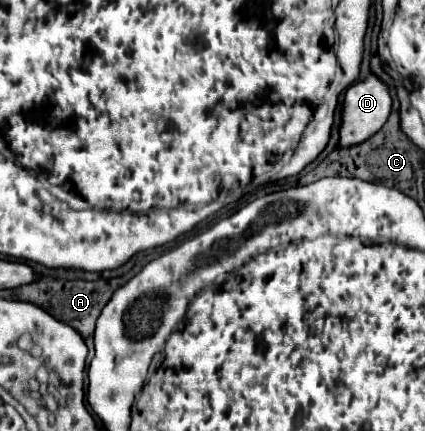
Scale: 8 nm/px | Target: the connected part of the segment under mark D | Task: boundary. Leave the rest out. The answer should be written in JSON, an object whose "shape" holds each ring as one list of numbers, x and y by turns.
{"shape":[[371,73,365,81,359,81,359,83,351,85,345,93,339,145,341,147,351,147,351,145,363,143,369,137,373,137,379,131,379,127,383,127,383,123,387,123,387,119,391,115,391,107,393,107,393,101,391,101,391,95,389,95,389,87,377,75]]}

